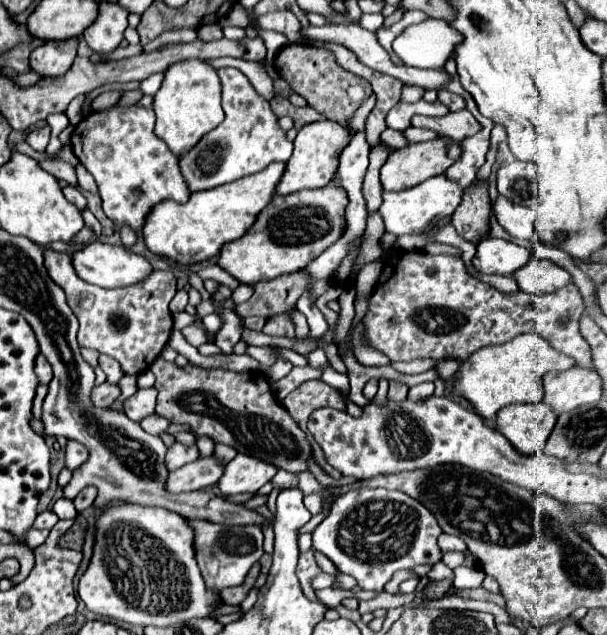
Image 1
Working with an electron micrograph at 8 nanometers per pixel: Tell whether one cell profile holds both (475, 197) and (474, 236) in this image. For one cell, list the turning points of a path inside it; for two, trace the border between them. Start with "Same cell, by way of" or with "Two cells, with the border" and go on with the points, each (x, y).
Same cell, by way of (478, 214)

